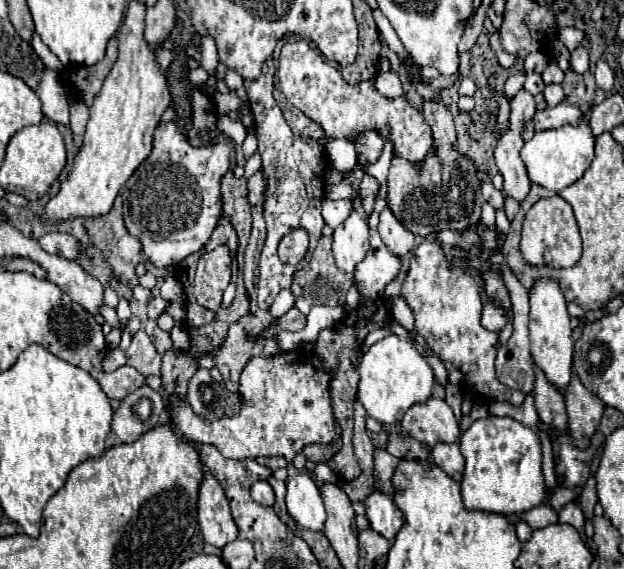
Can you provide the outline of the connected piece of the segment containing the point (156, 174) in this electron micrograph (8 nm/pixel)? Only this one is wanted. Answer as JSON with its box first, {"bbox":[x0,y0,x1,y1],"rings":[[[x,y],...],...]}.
{"bbox":[124,121,230,267],"rings":[[[176,121],[160,123],[154,131],[154,147],[148,159],[134,171],[126,183],[124,199],[124,223],[126,229],[136,235],[142,243],[142,251],[148,261],[156,267],[168,267],[180,263],[184,257],[200,251],[212,237],[220,217],[222,217],[222,197],[220,181],[230,171],[230,147],[224,145],[224,151],[196,151],[188,139],[180,133]]]}

